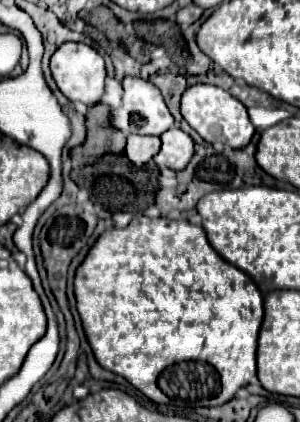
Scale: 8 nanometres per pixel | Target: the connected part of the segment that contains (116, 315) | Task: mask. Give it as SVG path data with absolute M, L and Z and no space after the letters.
M136 216L126 228L110 228L100 234L94 242L82 264L74 274L74 296L76 308L82 320L84 334L90 342L90 348L96 356L96 362L124 376L134 388L138 388L144 396L148 396L156 404L172 404L172 406L220 406L234 398L234 394L248 384L252 376L256 376L256 346L258 346L258 330L262 324L262 294L254 286L252 278L248 278L242 270L236 270L232 264L224 262L218 252L208 244L206 232L202 226L194 226L188 220L170 220L170 218L146 218Z

